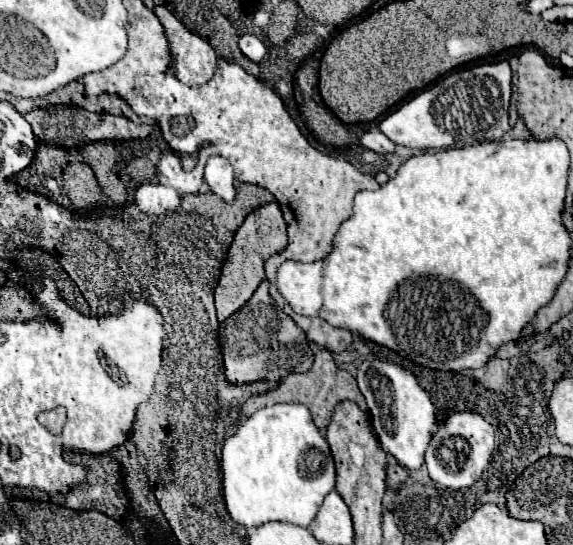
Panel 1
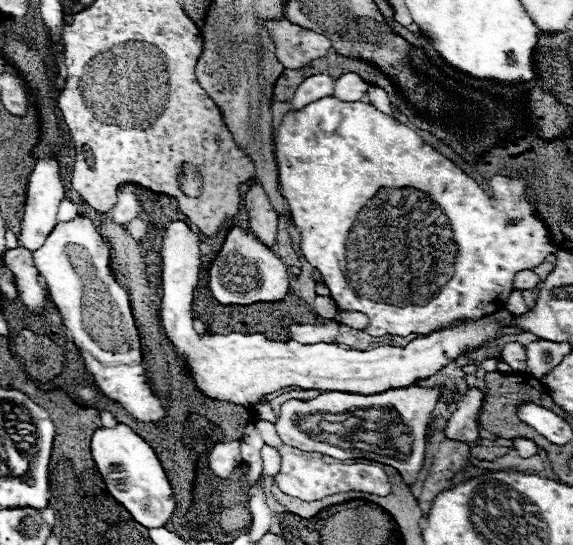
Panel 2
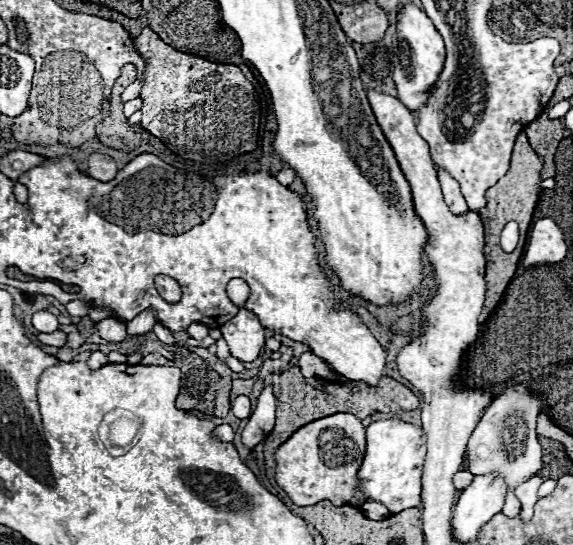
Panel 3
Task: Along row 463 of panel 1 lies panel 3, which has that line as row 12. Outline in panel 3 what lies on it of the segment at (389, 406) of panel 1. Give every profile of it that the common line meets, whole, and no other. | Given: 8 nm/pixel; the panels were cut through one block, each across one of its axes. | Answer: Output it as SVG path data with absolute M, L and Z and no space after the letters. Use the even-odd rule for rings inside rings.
M404 4L402 10L396 14L396 34L394 34L394 82L398 88L398 98L400 102L416 112L426 104L426 96L442 72L444 64L444 42L430 18L414 4Z

